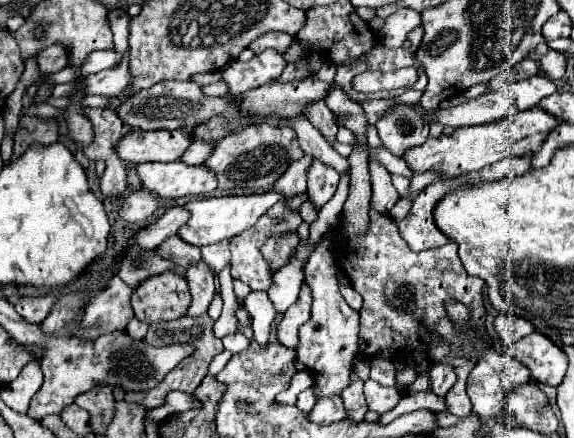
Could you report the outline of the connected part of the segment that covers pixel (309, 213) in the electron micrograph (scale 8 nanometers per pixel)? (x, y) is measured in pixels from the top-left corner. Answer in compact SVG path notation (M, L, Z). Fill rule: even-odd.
M307 199L307 201L301 205L299 213L301 213L303 221L305 221L307 225L311 225L311 223L317 219L317 215L319 215L319 209L317 209L315 205L311 205L311 203L309 203L309 199Z

